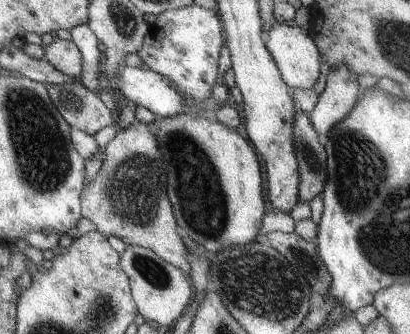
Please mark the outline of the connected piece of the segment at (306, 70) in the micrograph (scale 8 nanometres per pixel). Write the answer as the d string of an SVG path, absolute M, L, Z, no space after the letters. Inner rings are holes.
M283 23L274 24L266 46L282 72L283 81L291 89L313 88L321 75L321 59L307 31Z

